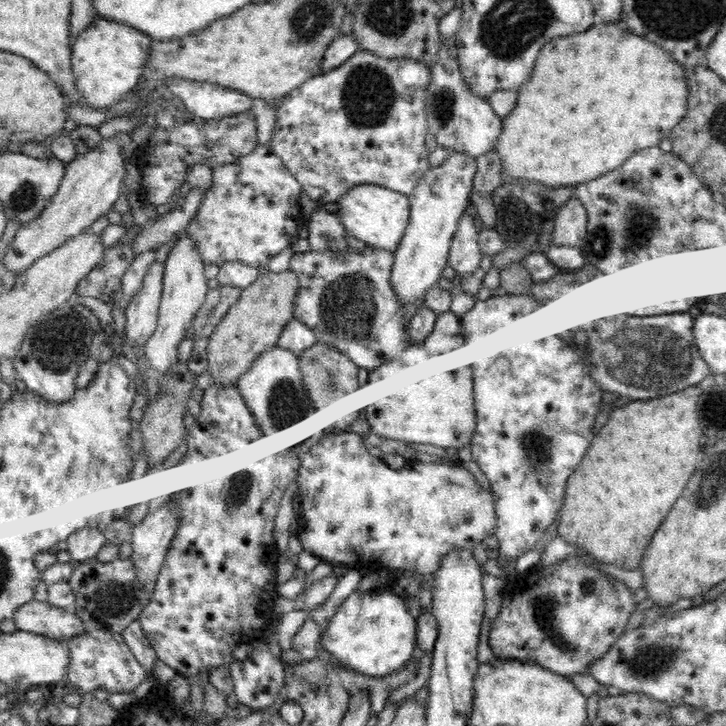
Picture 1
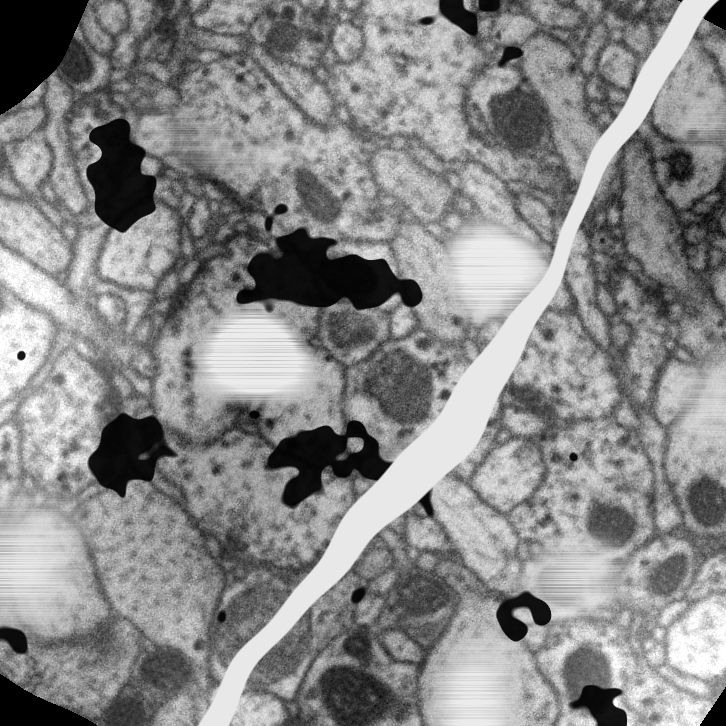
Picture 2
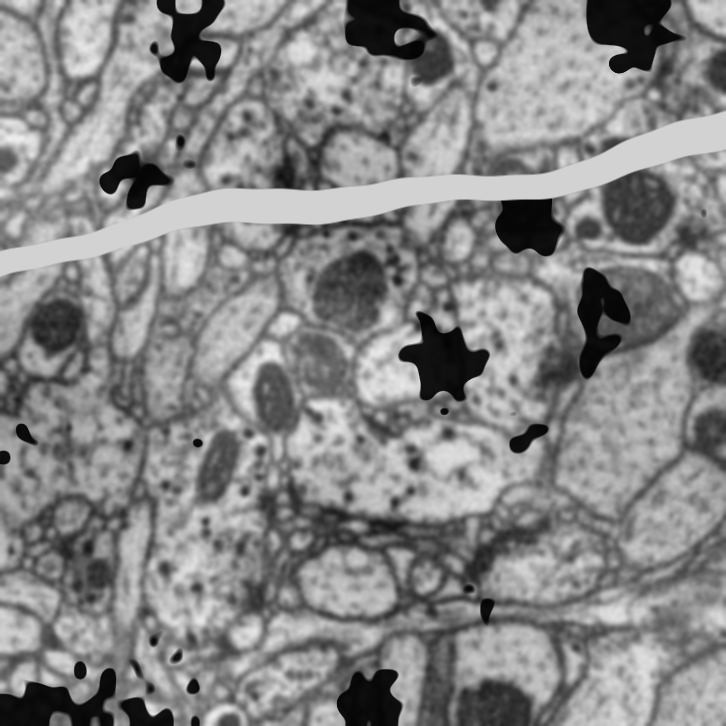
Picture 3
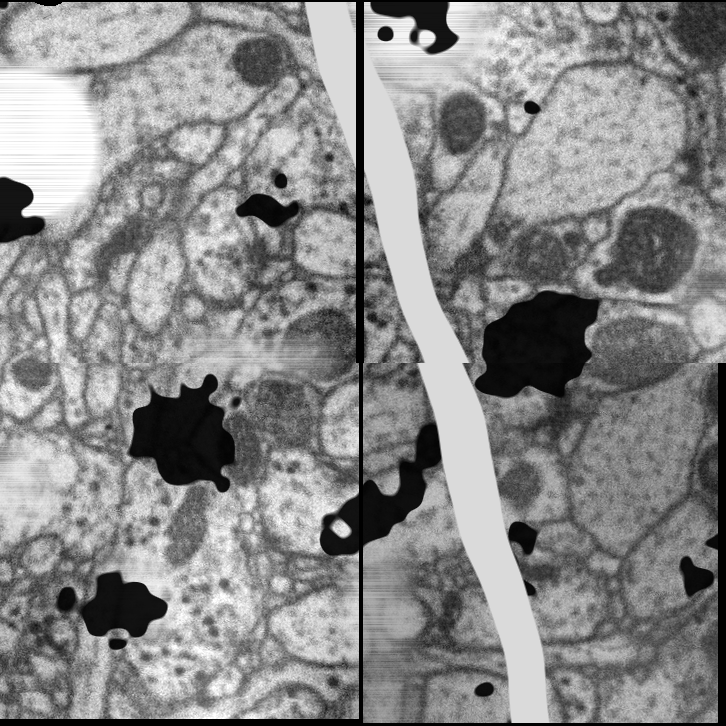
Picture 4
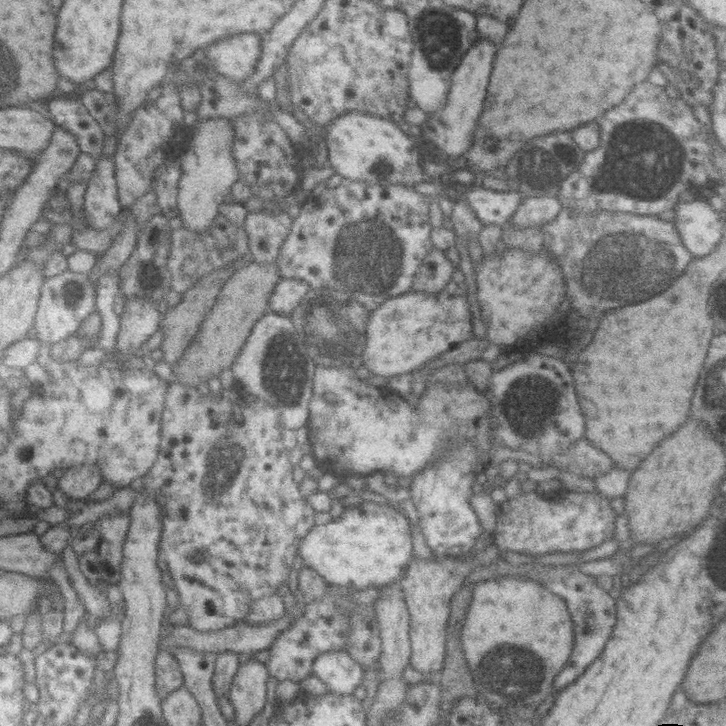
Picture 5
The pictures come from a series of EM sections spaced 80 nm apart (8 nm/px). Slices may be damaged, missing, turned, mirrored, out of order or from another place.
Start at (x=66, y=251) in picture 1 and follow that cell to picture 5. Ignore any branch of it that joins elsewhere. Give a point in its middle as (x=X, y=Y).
(x=10, y=311)

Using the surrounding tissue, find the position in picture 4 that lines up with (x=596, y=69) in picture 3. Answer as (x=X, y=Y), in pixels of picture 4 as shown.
(x=629, y=143)

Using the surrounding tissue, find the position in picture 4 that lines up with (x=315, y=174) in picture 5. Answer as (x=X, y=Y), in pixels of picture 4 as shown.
(x=273, y=266)

